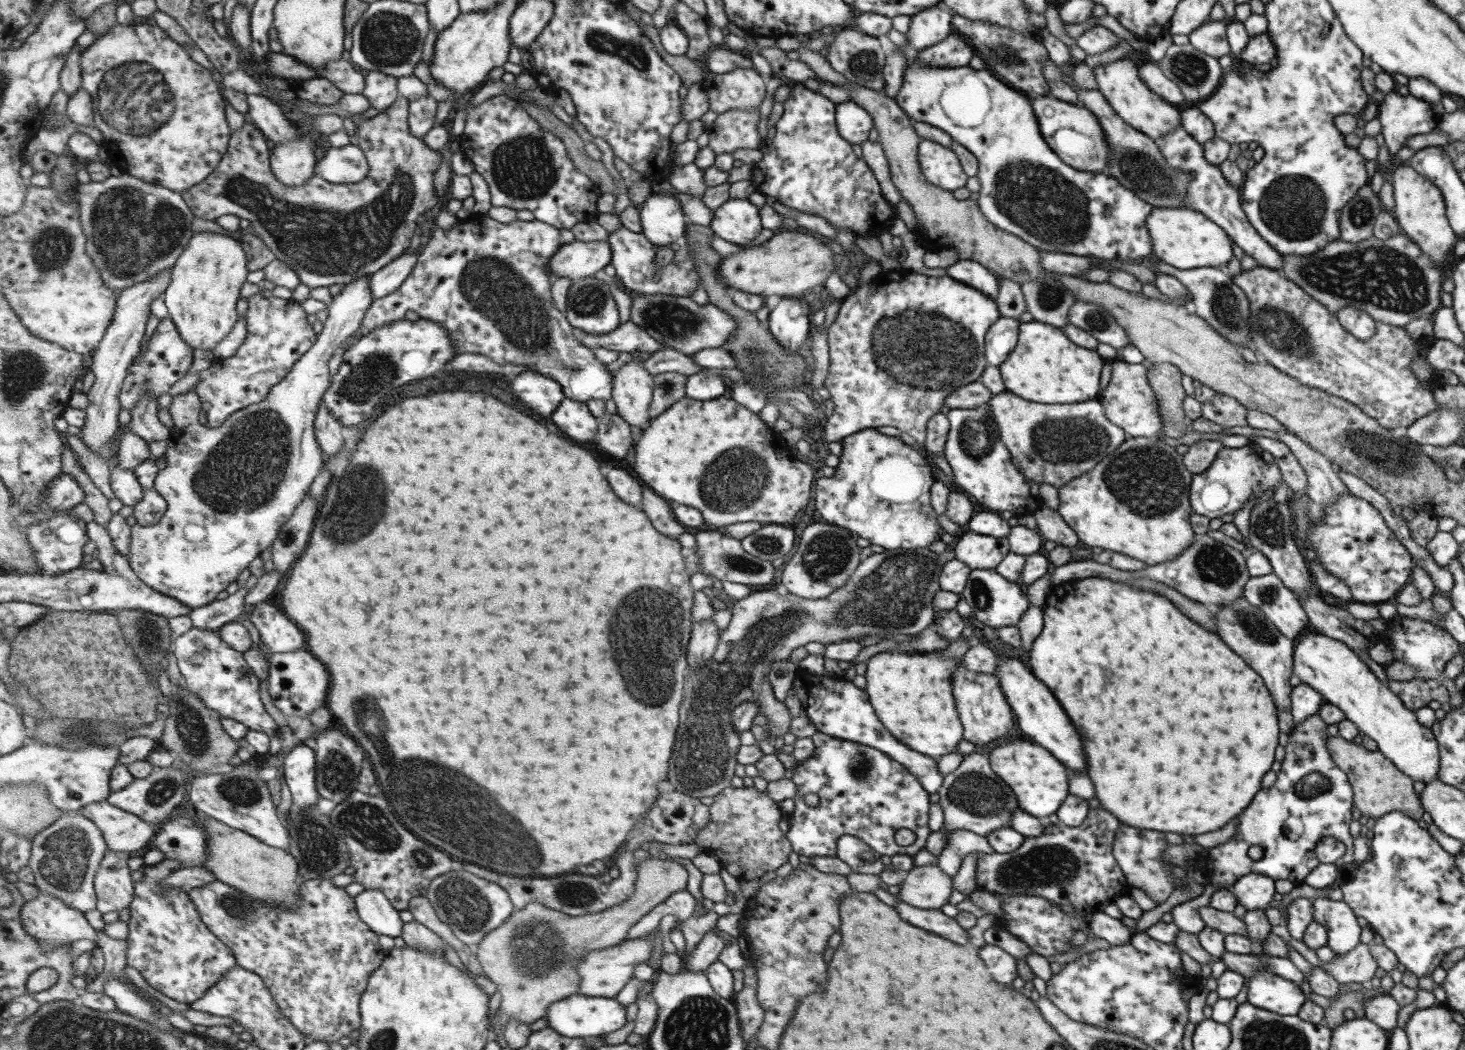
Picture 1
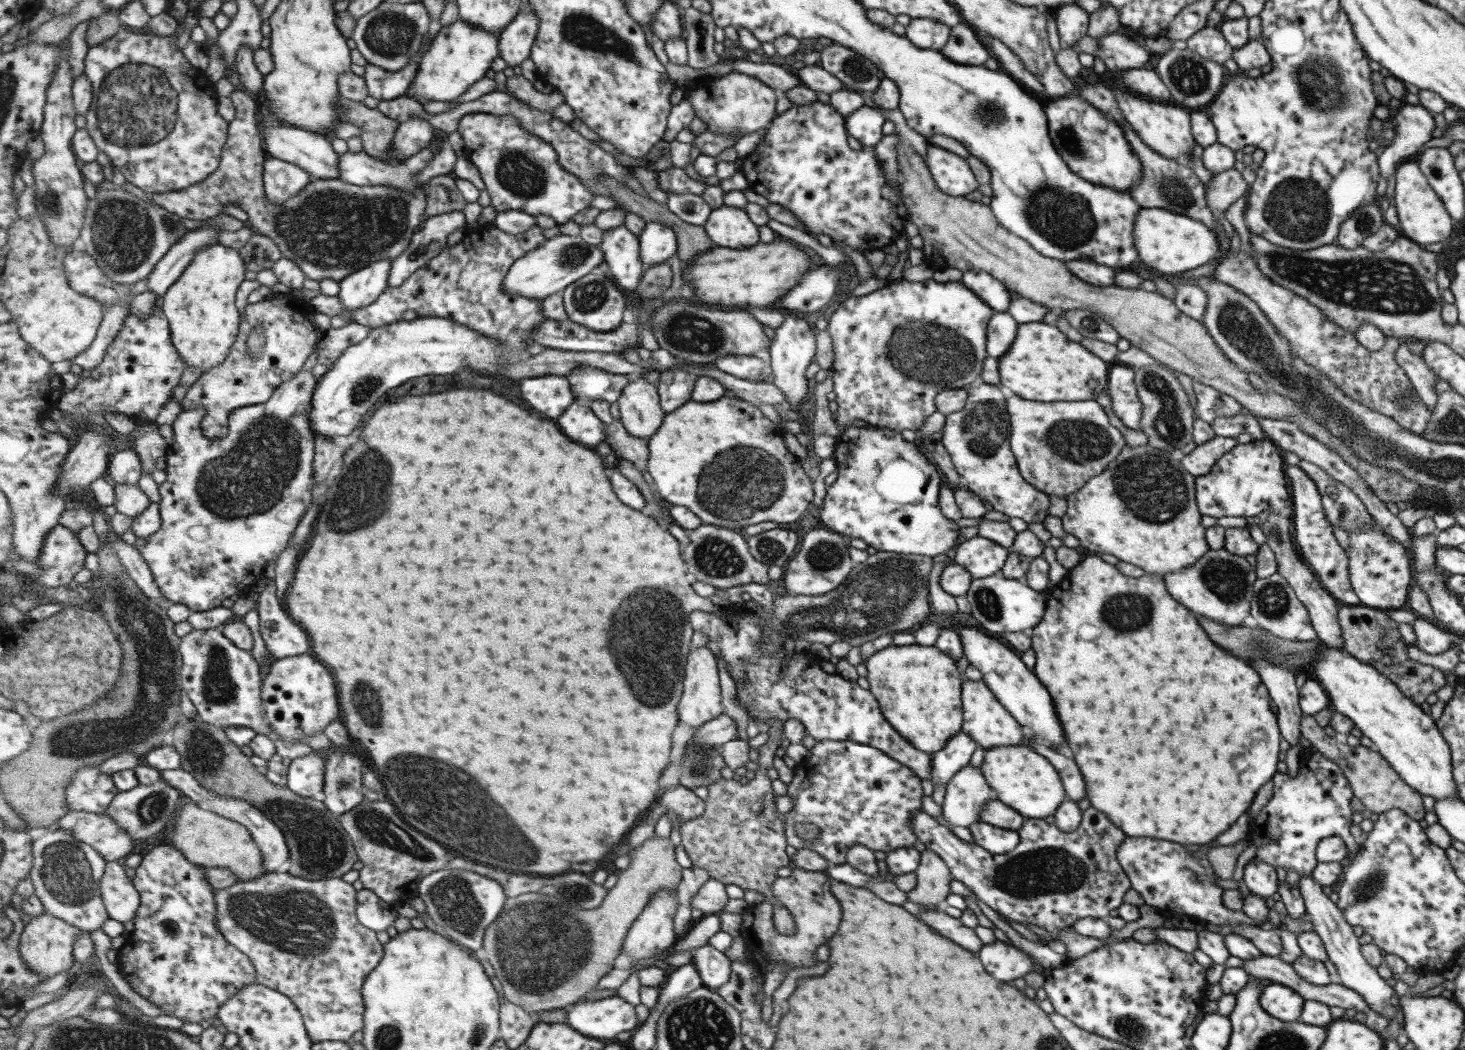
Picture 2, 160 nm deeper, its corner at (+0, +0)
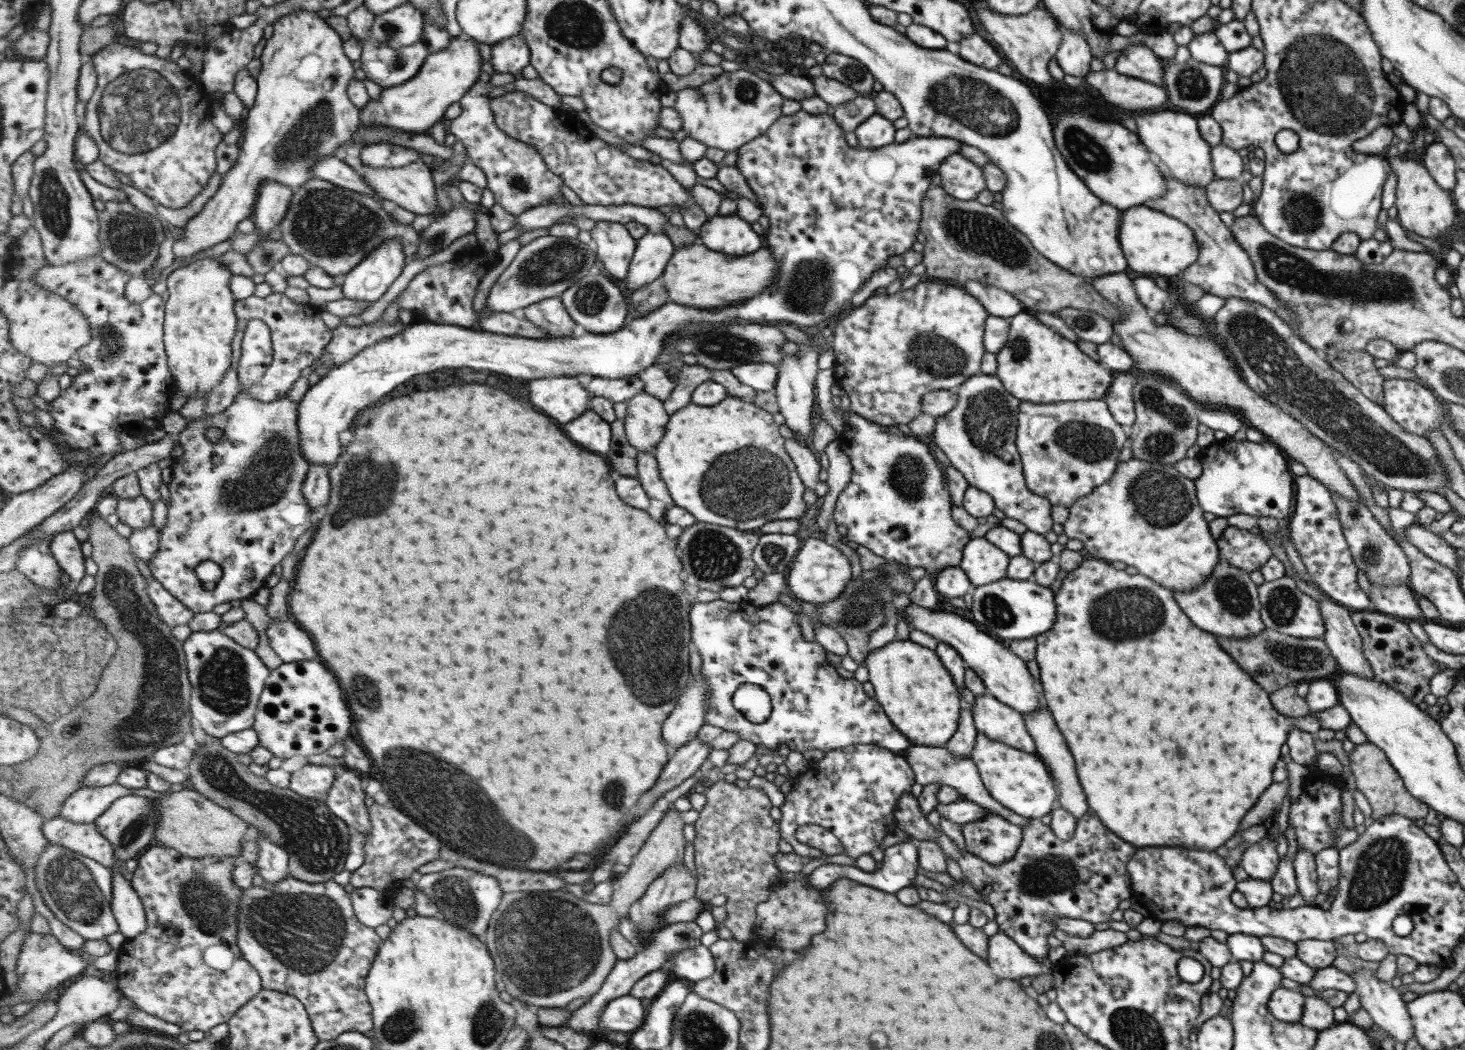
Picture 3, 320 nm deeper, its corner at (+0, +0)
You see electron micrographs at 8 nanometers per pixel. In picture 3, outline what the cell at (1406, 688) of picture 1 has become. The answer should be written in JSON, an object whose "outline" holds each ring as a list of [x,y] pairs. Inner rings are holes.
{"outline":[[[1373,610],[1350,611],[1350,619],[1361,638],[1361,654],[1374,678],[1399,692],[1413,705],[1423,702],[1424,696],[1430,693],[1430,678],[1441,671],[1438,664],[1423,652],[1421,643],[1412,636],[1405,621]]]}

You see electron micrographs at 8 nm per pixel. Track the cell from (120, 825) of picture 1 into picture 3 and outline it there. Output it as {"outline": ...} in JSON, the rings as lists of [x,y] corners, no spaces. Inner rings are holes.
{"outline":[[[57,816],[45,821],[44,833],[49,843],[62,844],[106,867],[110,868],[118,862],[114,845],[102,835],[96,823],[79,824]]]}

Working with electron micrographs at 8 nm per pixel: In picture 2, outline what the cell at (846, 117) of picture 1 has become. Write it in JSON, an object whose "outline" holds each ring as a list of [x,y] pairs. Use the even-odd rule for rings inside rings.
{"outline":[[[863,105],[844,117],[844,129],[849,136],[858,140],[863,148],[873,148],[882,137],[883,113]]]}

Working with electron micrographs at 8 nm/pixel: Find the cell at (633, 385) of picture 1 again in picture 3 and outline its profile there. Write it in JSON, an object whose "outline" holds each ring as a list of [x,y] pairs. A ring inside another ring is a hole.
{"outline":[[[645,391],[629,400],[625,418],[629,442],[641,452],[654,452],[663,440],[671,414],[659,397]]]}

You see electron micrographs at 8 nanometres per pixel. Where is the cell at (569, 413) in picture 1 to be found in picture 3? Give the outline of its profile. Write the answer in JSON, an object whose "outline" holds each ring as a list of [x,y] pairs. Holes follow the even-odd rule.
{"outline":[[[591,408],[581,418],[567,424],[565,432],[581,446],[604,455],[609,454],[614,443],[611,423]]]}

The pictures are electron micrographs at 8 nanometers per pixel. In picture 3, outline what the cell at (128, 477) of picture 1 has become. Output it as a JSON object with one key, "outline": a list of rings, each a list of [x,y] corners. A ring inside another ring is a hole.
{"outline":[[[143,494],[135,498],[120,498],[116,514],[120,522],[128,524],[134,530],[141,530],[154,524],[152,502]]]}

